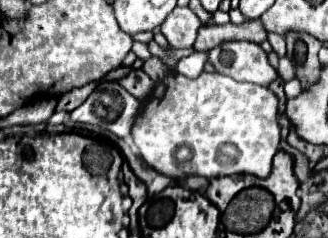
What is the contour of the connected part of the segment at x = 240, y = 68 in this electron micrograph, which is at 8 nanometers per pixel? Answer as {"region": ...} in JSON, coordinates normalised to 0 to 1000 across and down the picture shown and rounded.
{"region":[[[720,168],[671,185],[634,218],[634,252],[652,269],[659,303],[726,345],[823,361],[848,328],[848,303],[817,261],[817,227],[774,176]]]}

